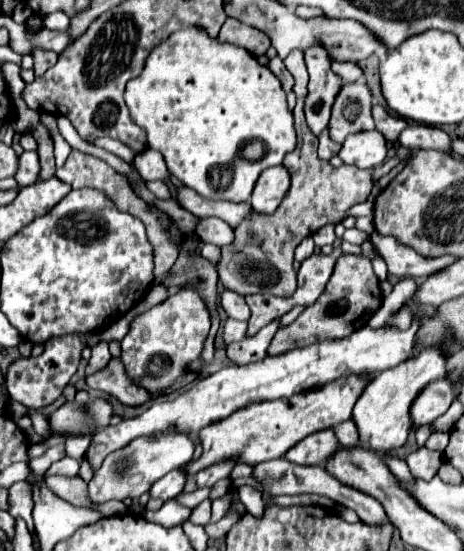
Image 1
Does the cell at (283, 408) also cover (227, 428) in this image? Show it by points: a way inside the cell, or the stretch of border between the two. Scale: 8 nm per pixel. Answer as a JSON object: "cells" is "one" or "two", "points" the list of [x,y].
{"cells":"one","points":[[241,418]]}

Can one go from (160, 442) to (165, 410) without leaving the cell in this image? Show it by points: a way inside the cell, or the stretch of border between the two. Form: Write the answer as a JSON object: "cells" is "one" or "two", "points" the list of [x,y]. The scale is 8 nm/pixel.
{"cells":"two","points":[[108,456],[110,453],[125,447],[125,444],[131,443],[134,439],[167,431],[171,426],[175,426],[178,431],[189,431],[190,433]]}

